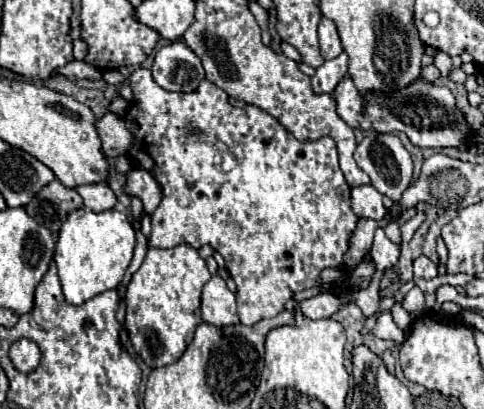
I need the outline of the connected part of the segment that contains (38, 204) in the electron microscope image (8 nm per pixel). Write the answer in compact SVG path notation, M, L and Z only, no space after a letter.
M54 179L32 197L32 201L26 205L26 211L32 219L40 221L40 225L50 229L52 233L58 233L68 213L78 207L82 207L80 195Z

